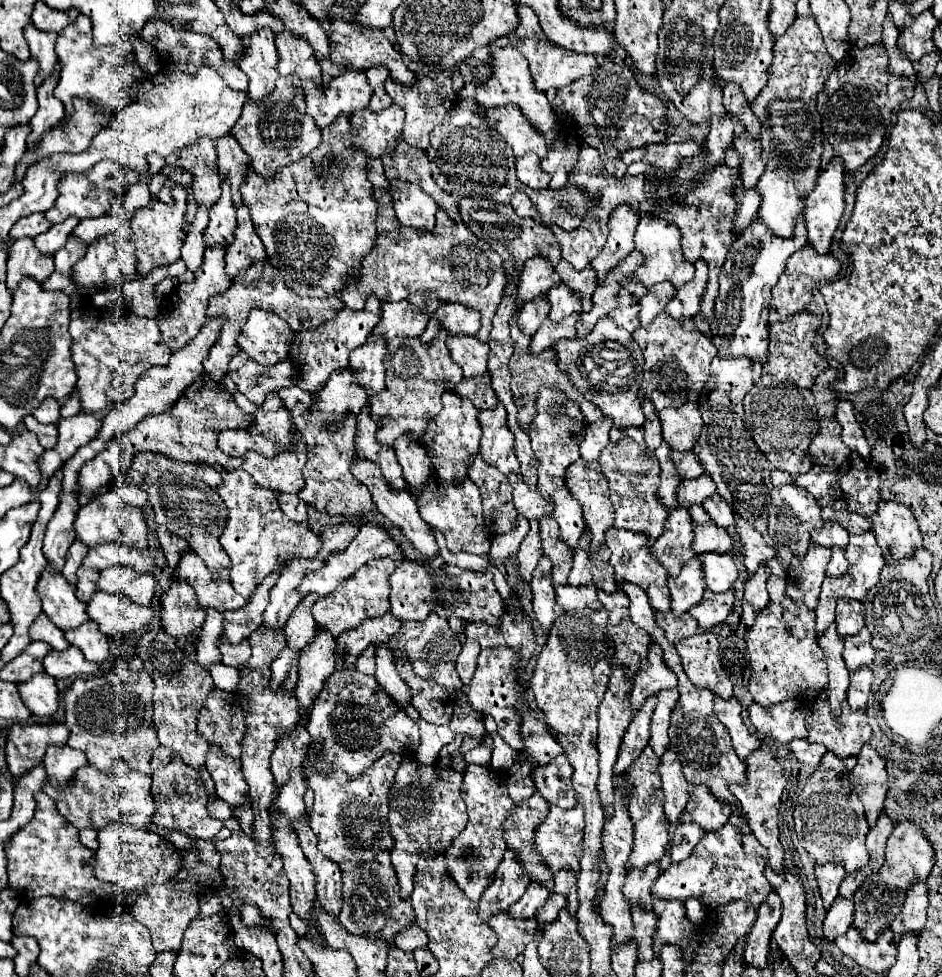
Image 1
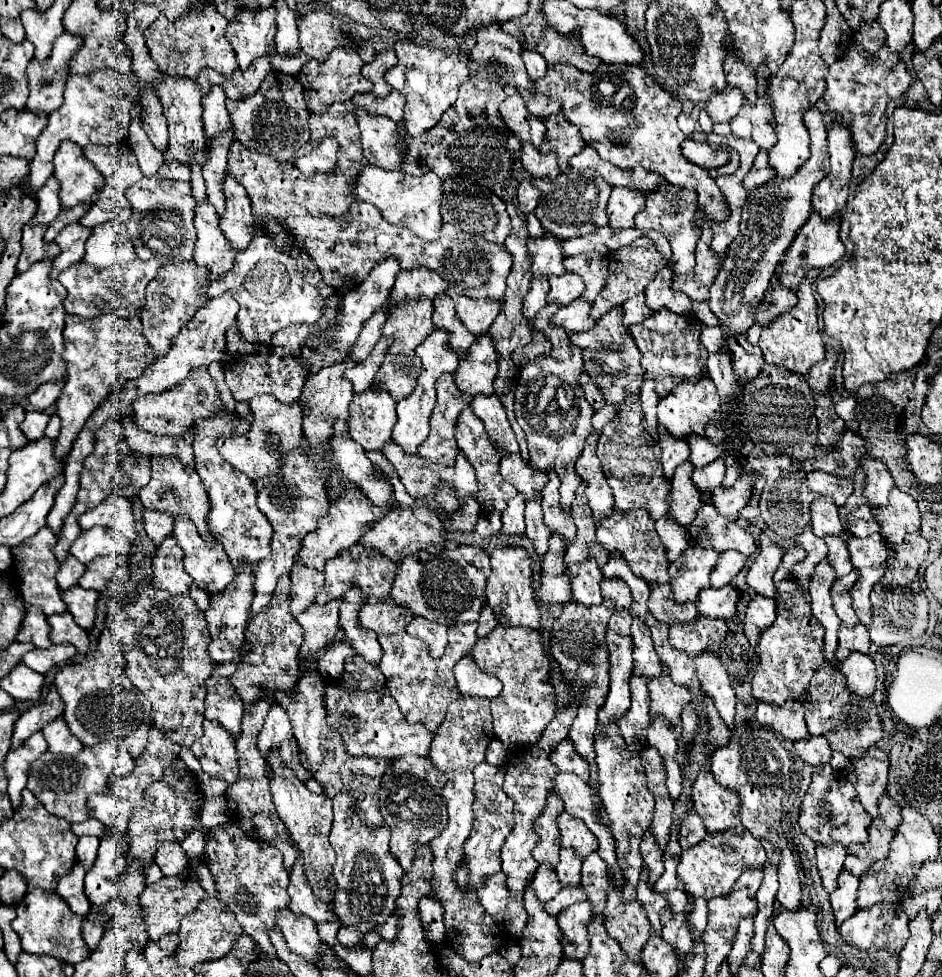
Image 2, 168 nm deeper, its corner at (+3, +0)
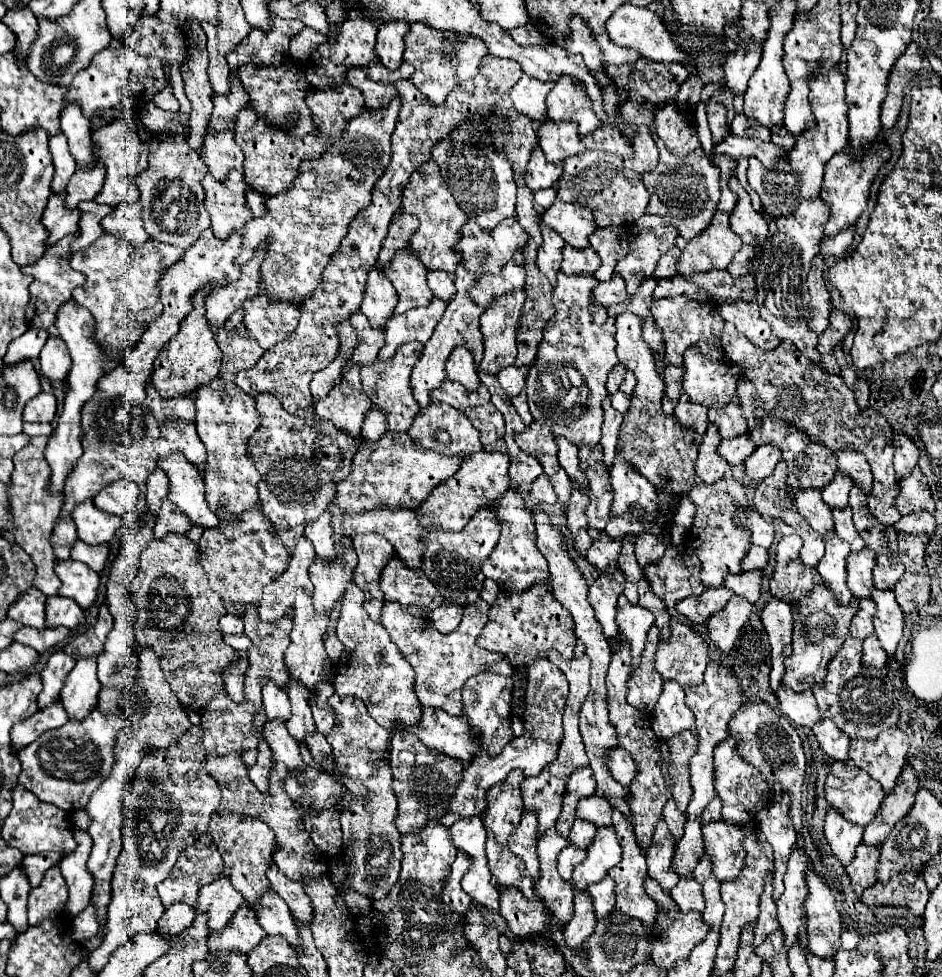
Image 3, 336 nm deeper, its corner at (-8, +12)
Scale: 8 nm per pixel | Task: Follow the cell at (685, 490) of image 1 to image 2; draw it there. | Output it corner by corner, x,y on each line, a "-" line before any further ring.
715,459
713,463
695,469
693,471
693,481
701,491
713,491
719,487
719,483
725,477
725,461
723,459

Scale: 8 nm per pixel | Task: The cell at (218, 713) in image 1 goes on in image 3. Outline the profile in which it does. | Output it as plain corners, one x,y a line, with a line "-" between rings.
242,655
236,663
224,669
224,691
234,703
244,701
244,671
248,669
248,659

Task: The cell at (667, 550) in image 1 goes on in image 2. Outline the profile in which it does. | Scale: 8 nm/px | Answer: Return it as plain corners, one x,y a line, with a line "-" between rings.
687,459
681,463
671,479
671,491
669,491
669,513
681,523
689,525
693,521
695,511
701,505
701,491
695,487
693,479
693,463

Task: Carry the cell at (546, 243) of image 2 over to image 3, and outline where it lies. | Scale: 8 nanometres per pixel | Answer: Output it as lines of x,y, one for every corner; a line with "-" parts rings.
554,201
554,205
542,213
542,223
552,227
552,231
564,239
564,243
576,249
584,249
588,245
588,235
596,229
590,209
560,201

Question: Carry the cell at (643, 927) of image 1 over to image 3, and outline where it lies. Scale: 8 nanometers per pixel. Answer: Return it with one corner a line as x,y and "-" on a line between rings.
660,821
656,825
654,837
652,837
652,847
646,853
646,863
648,863
648,875
666,893
670,893
670,889
678,883
678,875
674,871
670,871
672,855
674,855
674,839
672,839
668,827
664,825
664,821

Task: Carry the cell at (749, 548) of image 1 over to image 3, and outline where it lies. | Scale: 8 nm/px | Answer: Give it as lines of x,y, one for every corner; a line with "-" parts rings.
788,535
788,537
782,537
780,543
776,545
776,555
774,555
774,573
768,577
768,587
770,587
770,593
780,597
782,601
786,603
794,603
798,601
800,597
804,597
814,583
822,583
822,577
820,573
814,569
814,567
806,567
800,557
798,557
798,549
802,547
802,539
798,535

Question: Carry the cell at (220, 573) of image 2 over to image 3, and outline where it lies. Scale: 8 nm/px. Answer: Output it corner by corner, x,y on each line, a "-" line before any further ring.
170,455
160,459
160,467
168,471
168,499
190,517
192,525
198,525
202,529
216,529
220,525
218,517
210,511
204,499
204,481
200,473
192,467
192,463
184,455

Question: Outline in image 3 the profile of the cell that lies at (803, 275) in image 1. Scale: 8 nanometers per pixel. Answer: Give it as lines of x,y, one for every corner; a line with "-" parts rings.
878,137
872,143
872,147
864,149
864,157
860,161
852,159
850,147
846,147
840,155
834,155
828,161
826,175
824,175
824,181
822,181
822,191
820,191
820,199
824,199
824,203
830,205
830,219
824,225
824,235
836,235
836,233
840,233
840,231
844,231
844,229
848,229
856,223
860,213
866,209
868,195
870,195
870,185
876,177
876,171
888,159
890,159
890,149
886,147
884,139

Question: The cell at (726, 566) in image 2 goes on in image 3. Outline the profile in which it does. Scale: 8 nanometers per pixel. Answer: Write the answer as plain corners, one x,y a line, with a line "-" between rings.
752,545
748,555
744,555
742,559
742,569
744,571
754,571
754,569
764,569
768,561
768,551
764,547
756,547

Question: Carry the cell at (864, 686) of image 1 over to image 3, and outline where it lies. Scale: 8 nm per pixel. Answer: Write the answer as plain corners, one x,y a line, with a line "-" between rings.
870,635
870,637
864,639
862,663
864,663
864,667
876,667
876,669
884,669
886,667
888,657
884,655
884,649
880,647
880,641
876,639
876,635

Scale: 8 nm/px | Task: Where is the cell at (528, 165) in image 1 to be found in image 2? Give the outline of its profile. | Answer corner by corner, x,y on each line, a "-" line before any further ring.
525,143
521,149
521,161
523,167
533,175
533,177
549,177
549,179
557,179
559,171
559,163
557,163
557,155
551,151
547,155
539,153
537,147

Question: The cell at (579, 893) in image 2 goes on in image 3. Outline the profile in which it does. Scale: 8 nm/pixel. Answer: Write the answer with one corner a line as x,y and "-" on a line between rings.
600,827
586,853
588,857
584,859
584,863
576,865
570,881
572,887
578,891
584,891
590,883
604,879
608,869
620,863
622,847
616,839
614,827

